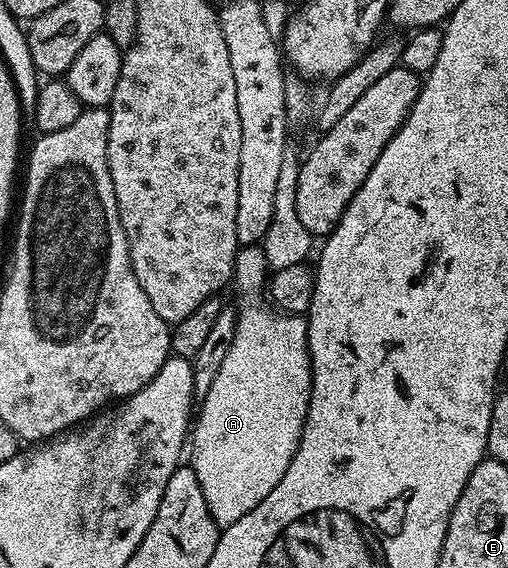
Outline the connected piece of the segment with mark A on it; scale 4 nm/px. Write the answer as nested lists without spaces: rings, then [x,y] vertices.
[[[247,304],[237,312],[237,330],[221,370],[209,386],[209,394],[197,408],[197,419],[189,436],[190,468],[201,482],[205,506],[220,529],[228,528],[237,518],[245,518],[267,497],[269,490],[285,478],[289,462],[303,437],[311,397],[311,355],[307,352],[307,322],[303,316],[280,314],[270,307]]]

